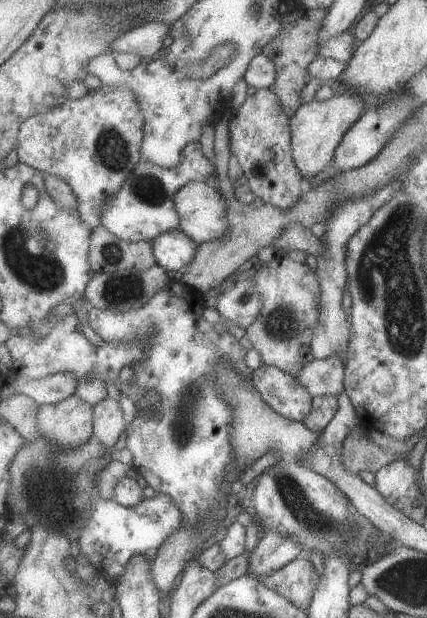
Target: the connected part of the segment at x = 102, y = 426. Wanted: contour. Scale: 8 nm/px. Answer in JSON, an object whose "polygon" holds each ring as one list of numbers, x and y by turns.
{"polygon":[[109,396,96,403,93,408,95,436,98,436,108,448,113,448,120,440,122,432,128,428,124,422,124,410,118,400]]}

